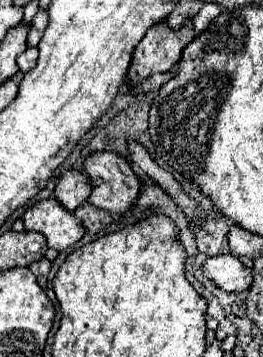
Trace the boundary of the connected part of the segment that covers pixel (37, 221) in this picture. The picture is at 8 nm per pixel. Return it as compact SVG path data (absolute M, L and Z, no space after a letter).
M47 199L27 209L23 215L23 223L27 231L43 233L47 245L57 251L69 249L85 235L85 227L81 225L81 221L73 213L65 211L57 199Z

